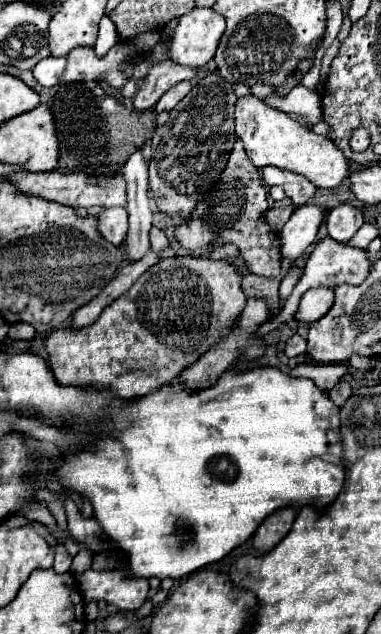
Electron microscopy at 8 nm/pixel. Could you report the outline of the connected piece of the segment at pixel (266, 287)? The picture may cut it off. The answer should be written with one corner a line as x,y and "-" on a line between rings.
248,273
248,275
244,275
244,279
242,279
242,291
248,297
264,297
268,303
270,303
270,307
272,307
272,311
276,313
278,311
278,287
280,287
280,277
258,277
258,275
252,275
252,273

